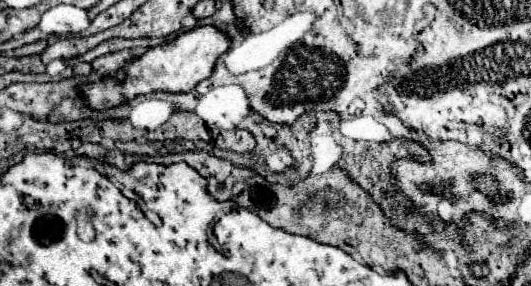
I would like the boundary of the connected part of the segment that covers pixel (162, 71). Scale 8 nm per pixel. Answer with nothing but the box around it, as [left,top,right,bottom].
[81,25,231,109]

